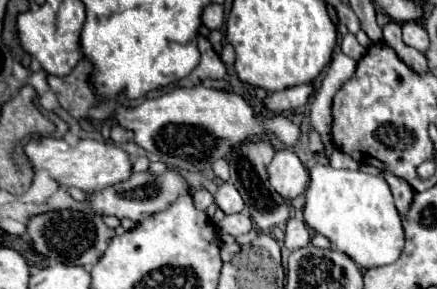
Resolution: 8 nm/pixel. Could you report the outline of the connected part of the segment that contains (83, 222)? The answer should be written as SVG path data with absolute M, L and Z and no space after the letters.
M59 209L59 211L47 211L47 213L39 213L31 217L27 223L27 235L31 237L33 247L41 255L51 257L63 265L81 265L89 269L101 259L103 251L107 249L109 241L115 235L115 229L107 227L103 217L97 213Z

